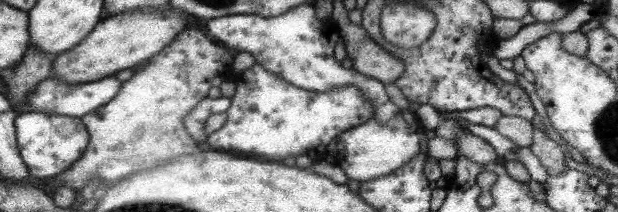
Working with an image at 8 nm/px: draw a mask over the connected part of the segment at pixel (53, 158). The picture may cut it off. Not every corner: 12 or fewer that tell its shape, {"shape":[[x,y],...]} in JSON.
{"shape":[[26,112],[17,142],[31,174],[51,178],[82,158],[79,117]]}

